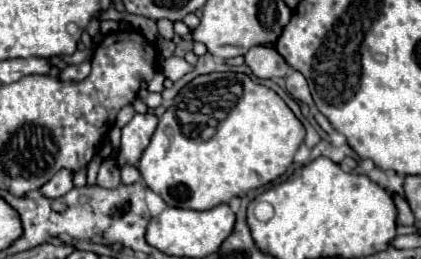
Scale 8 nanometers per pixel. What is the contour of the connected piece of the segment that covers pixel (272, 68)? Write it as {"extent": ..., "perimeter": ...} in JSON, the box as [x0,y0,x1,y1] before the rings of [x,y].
{"extent":[244,46,290,80],"perimeter":[[[254,46],[246,52],[244,60],[256,78],[278,80],[278,78],[288,76],[290,72],[290,66],[284,62],[284,58],[280,58],[280,54],[274,48]]]}

